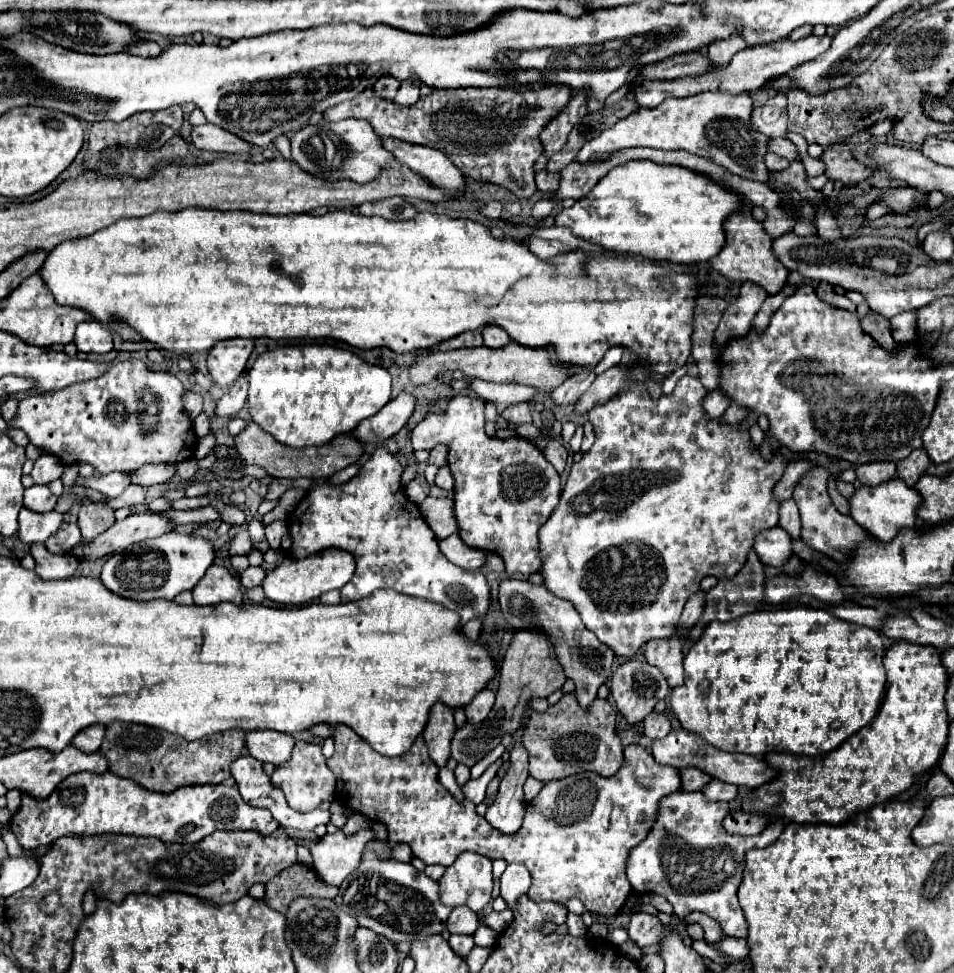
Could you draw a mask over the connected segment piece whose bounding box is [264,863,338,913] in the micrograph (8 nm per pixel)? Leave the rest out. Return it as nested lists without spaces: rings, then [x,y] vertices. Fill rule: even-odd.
[[[296,863],[266,883],[264,903],[280,913],[286,913],[288,905],[296,897],[334,899],[336,893],[338,893],[338,887],[326,885],[320,877],[316,877],[314,869],[302,863]]]

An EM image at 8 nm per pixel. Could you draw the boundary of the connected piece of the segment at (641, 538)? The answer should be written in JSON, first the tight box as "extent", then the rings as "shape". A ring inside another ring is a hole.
{"extent":[538,375,788,657],"shape":[[[686,375],[678,383],[678,387],[674,389],[672,395],[662,395],[658,401],[654,401],[642,385],[630,385],[626,391],[618,393],[608,403],[594,407],[588,413],[588,419],[594,425],[596,441],[594,441],[592,449],[586,451],[582,455],[582,459],[572,465],[558,507],[554,509],[552,517],[540,527],[540,533],[538,533],[540,561],[542,561],[540,575],[544,579],[544,587],[550,593],[556,593],[556,595],[572,601],[572,605],[580,613],[584,625],[592,633],[596,633],[596,637],[604,645],[612,647],[612,651],[616,655],[634,657],[648,639],[670,637],[672,629],[676,629],[676,621],[680,619],[686,599],[700,589],[702,577],[714,575],[718,579],[732,579],[742,569],[746,555],[748,555],[750,547],[754,545],[756,533],[778,525],[778,503],[772,499],[772,487],[782,477],[788,461],[778,455],[770,463],[766,463],[760,457],[758,449],[752,451],[754,445],[750,441],[748,431],[738,431],[736,425],[718,425],[718,421],[708,421],[700,407],[700,401],[706,395],[708,395],[708,391],[702,387],[698,377]]]}

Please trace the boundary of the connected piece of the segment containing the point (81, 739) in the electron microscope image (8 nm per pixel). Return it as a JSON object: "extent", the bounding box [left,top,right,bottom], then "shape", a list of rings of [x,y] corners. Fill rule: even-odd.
{"extent":[72,725,104,753],"shape":[[[90,725],[86,729],[82,729],[74,739],[72,739],[72,745],[78,747],[80,751],[84,753],[96,753],[102,745],[102,739],[104,739],[104,725]]]}

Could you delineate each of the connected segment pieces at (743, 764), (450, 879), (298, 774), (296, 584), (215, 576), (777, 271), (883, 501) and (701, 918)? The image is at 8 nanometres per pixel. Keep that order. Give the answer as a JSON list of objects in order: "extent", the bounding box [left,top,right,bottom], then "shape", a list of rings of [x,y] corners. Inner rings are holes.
[{"extent":[652,729,776,787],"shape":[[[674,729],[668,733],[668,737],[658,739],[652,743],[652,757],[656,759],[656,763],[662,765],[670,765],[676,769],[684,769],[684,767],[696,767],[704,773],[708,773],[714,779],[720,779],[724,783],[732,783],[738,787],[760,787],[768,781],[772,781],[772,777],[776,775],[774,769],[770,769],[762,757],[754,757],[754,755],[744,755],[744,753],[726,753],[720,749],[714,749],[710,743],[706,743],[702,737],[688,733],[686,729]]]},{"extent":[438,851,492,913],"shape":[[[466,851],[444,871],[438,885],[444,905],[466,905],[474,913],[482,913],[492,899],[492,861]]]},{"extent":[272,741,336,813],"shape":[[[296,741],[292,761],[288,765],[276,767],[272,775],[272,785],[276,785],[276,789],[284,793],[288,805],[298,813],[308,813],[318,809],[324,801],[334,801],[334,793],[336,793],[336,777],[332,777],[332,771],[326,765],[322,747],[306,741]]]},{"extent":[262,549,354,605],"shape":[[[324,549],[322,553],[310,555],[306,559],[284,559],[276,569],[272,569],[262,587],[266,599],[282,605],[306,605],[316,601],[322,593],[332,589],[342,589],[354,575],[354,557],[342,549]]]},{"extent":[192,565,244,605],"shape":[[[212,565],[208,573],[204,575],[204,581],[192,589],[194,595],[194,605],[216,605],[216,603],[244,603],[244,593],[240,579],[230,573],[224,565]]]},{"extent":[710,213,788,295],"shape":[[[732,213],[724,223],[724,231],[726,231],[726,245],[716,257],[710,259],[710,265],[730,281],[740,283],[750,281],[760,285],[768,295],[776,295],[786,285],[788,269],[774,257],[770,249],[772,239],[766,235],[764,227],[756,223],[748,213]]]},{"extent":[850,479,922,541],"shape":[[[892,479],[882,485],[876,485],[876,487],[856,485],[856,493],[850,499],[850,511],[852,511],[850,515],[860,527],[870,531],[880,541],[892,541],[896,537],[896,533],[900,533],[900,529],[916,527],[916,519],[918,519],[916,513],[918,513],[920,505],[922,505],[922,497],[916,495],[916,489],[910,489],[900,479]]]},{"extent":[680,913,724,943],"shape":[[[690,913],[690,915],[682,917],[680,923],[684,923],[684,925],[690,925],[690,923],[702,925],[708,943],[716,943],[716,941],[720,941],[720,937],[724,935],[722,929],[720,929],[720,925],[718,925],[714,919],[710,919],[708,915],[704,915],[704,913]]]}]

